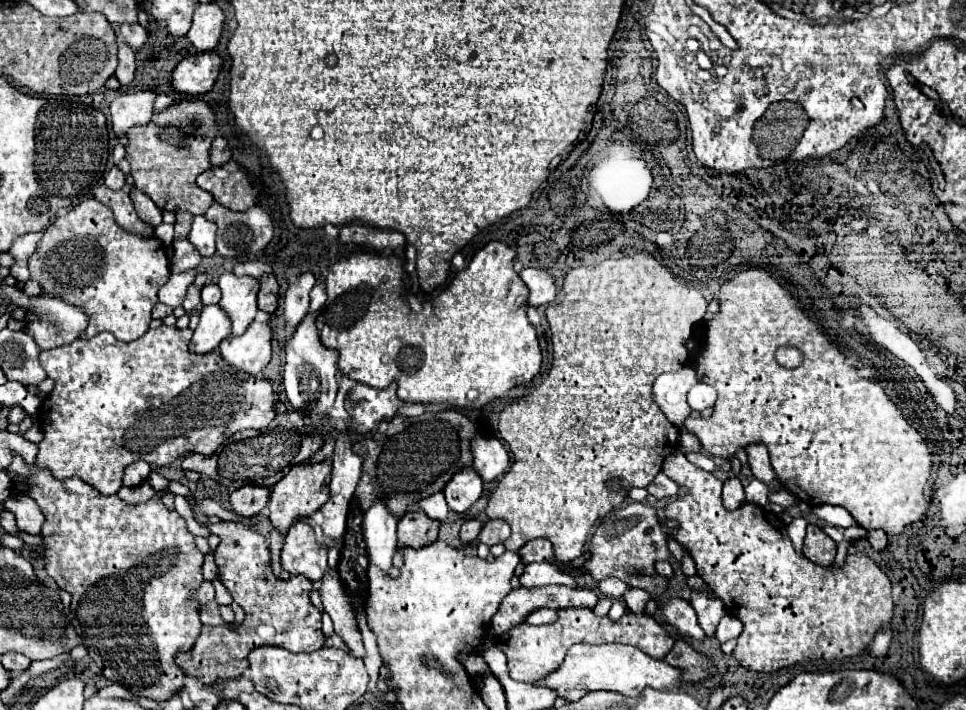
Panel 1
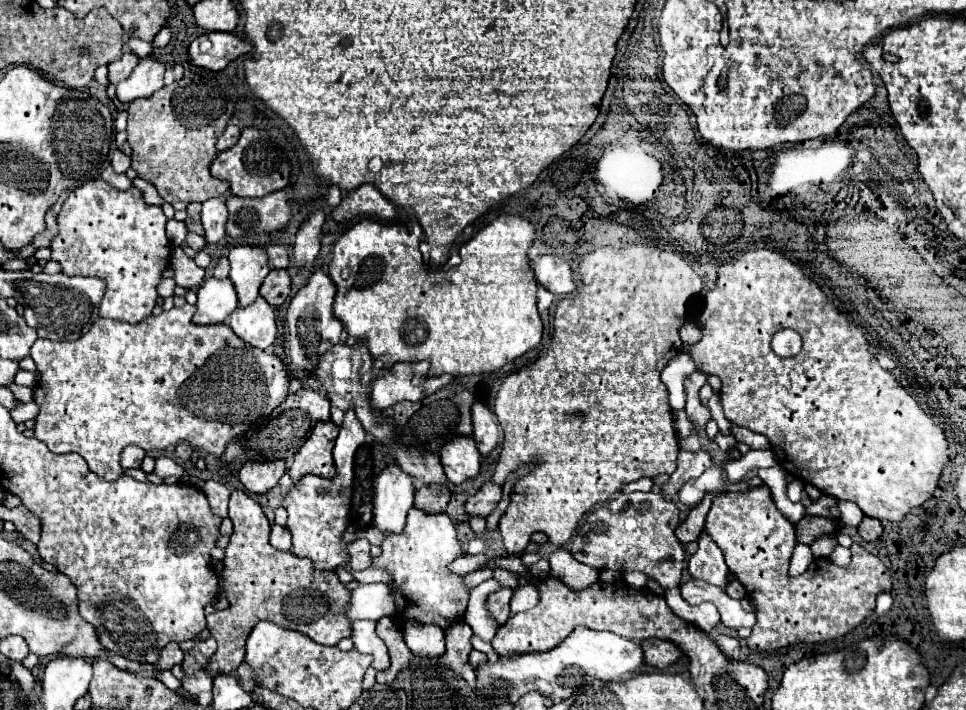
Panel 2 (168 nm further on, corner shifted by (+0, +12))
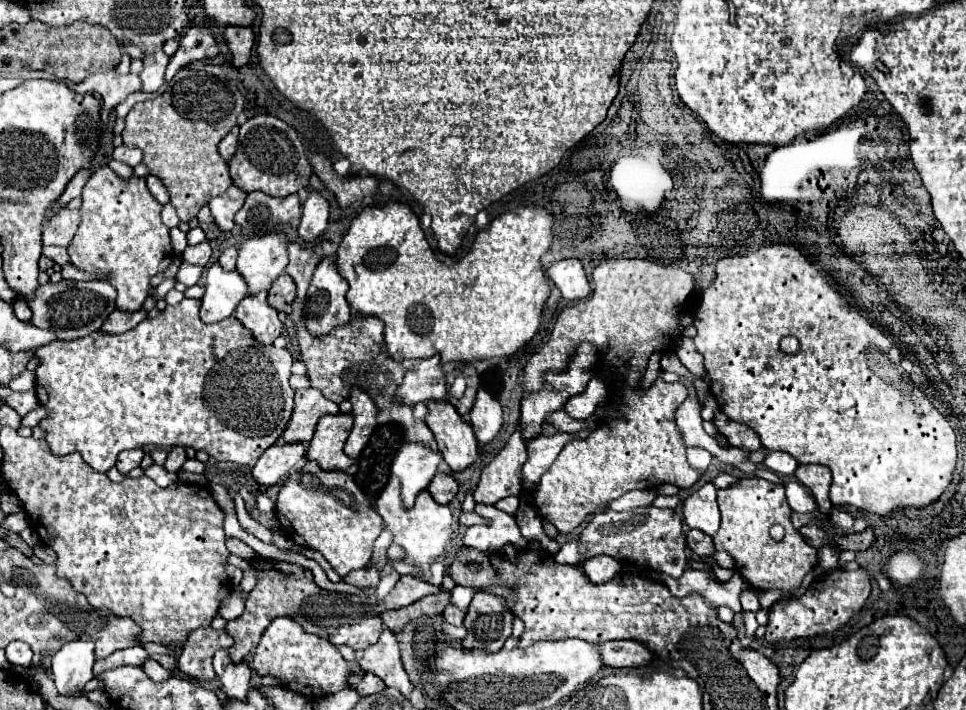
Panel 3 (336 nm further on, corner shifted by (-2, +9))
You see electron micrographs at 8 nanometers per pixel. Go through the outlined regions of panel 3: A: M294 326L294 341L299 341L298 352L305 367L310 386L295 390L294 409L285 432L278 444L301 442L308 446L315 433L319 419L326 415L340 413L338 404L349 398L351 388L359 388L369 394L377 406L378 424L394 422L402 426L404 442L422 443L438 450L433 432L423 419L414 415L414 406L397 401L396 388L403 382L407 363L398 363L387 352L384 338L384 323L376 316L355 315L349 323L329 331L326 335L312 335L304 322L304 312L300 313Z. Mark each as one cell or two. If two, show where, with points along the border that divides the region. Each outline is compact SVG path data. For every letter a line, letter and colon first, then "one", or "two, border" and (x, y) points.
A: two, border (310, 386), (316, 388), (330, 400), (338, 403)

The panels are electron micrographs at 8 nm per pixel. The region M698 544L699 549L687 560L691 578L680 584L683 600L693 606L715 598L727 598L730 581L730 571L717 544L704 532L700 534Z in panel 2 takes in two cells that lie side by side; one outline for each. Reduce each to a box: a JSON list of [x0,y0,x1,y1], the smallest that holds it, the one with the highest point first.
[[687,532,730,591],[680,577,727,606]]

